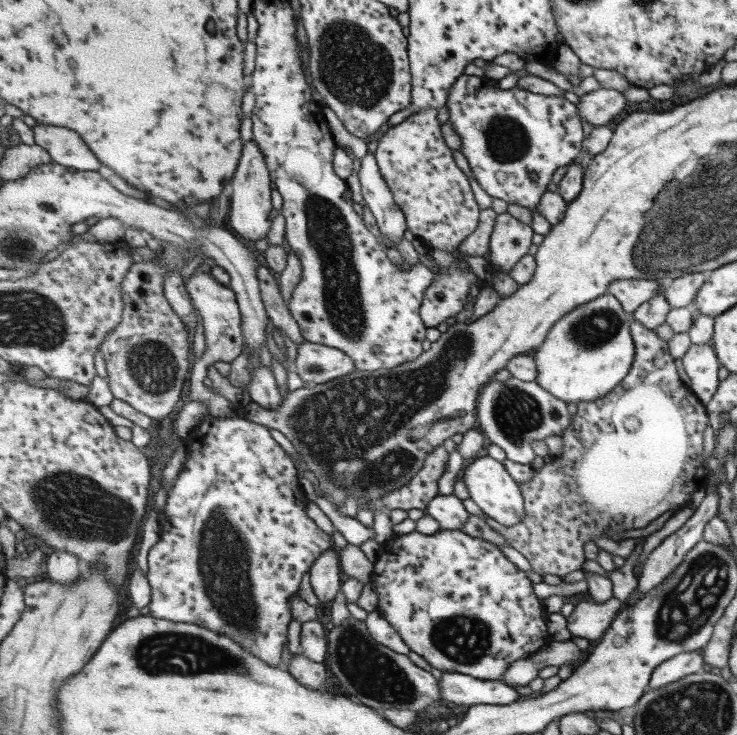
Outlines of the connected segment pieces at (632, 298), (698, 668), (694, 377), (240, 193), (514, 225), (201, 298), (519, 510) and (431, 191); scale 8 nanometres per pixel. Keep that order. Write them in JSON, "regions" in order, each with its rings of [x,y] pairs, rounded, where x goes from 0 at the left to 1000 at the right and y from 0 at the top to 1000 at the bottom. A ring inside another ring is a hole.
{"regions":[[[[891,378],[834,381],[826,400],[840,405],[849,423],[862,424],[872,412],[894,399],[897,382]]],[[[948,886],[924,888],[896,903],[885,917],[882,937],[904,935],[931,920],[954,914],[955,893]]],[[[940,468],[925,488],[927,502],[936,516],[939,533],[957,550],[973,535],[973,482],[963,469]]],[[[341,188],[331,197],[331,205],[326,218],[326,226],[322,227],[320,238],[315,241],[315,259],[311,269],[311,288],[307,299],[313,312],[328,325],[350,328],[360,325],[362,316],[368,313],[368,298],[373,287],[370,275],[368,275],[368,250],[370,250],[362,216],[351,195]]],[[[689,287],[676,291],[662,354],[668,366],[692,373],[701,356],[718,346],[726,317],[722,307],[701,299]]],[[[281,366],[277,370],[263,370],[252,382],[252,393],[262,407],[266,422],[271,426],[277,441],[277,459],[280,460],[280,475],[274,486],[263,495],[262,512],[258,516],[258,541],[269,547],[282,547],[288,566],[316,569],[328,566],[334,561],[324,561],[320,554],[303,540],[292,540],[278,531],[275,514],[280,512],[282,498],[297,493],[316,493],[324,487],[331,476],[331,456],[328,452],[328,427],[320,397],[309,388],[300,386],[297,381]]],[[[658,619],[646,624],[630,641],[628,654],[636,663],[639,679],[654,693],[659,703],[666,702],[682,716],[699,716],[712,707],[712,679],[706,659],[672,623]]],[[[592,147],[569,148],[558,159],[552,159],[545,169],[531,173],[517,185],[507,208],[517,226],[517,234],[532,257],[533,267],[544,286],[551,291],[554,313],[571,328],[575,328],[585,340],[616,343],[626,331],[650,307],[653,287],[647,280],[645,264],[639,259],[636,241],[620,226],[615,203],[609,200],[602,186],[602,176],[596,163],[596,151]]]]}

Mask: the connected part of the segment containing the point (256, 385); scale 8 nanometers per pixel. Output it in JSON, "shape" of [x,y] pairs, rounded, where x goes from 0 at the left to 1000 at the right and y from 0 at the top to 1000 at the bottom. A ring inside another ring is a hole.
{"shape":[[[358,498],[343,507],[336,531],[342,546],[349,547],[355,555],[379,559],[384,554],[384,539],[376,528],[373,512]]]}

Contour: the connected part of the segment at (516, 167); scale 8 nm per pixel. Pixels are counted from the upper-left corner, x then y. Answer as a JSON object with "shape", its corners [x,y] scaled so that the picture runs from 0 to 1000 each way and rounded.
{"shape":[[[630,101],[609,127],[607,146],[612,151],[611,166],[628,186],[626,207],[635,216],[643,242],[664,267],[689,278],[707,278],[725,287],[742,261],[750,237],[786,216],[791,204],[795,186],[791,185],[794,171],[788,169],[787,150],[761,129],[729,128],[703,116],[682,122],[677,120],[674,107]]]}

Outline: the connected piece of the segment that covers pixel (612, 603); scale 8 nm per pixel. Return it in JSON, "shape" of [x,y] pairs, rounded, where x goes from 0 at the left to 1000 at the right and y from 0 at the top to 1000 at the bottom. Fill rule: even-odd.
{"shape":[[[833,812],[817,822],[805,816],[788,818],[771,838],[769,853],[775,865],[786,865],[799,872],[815,868],[841,835],[843,824],[845,819]]]}

